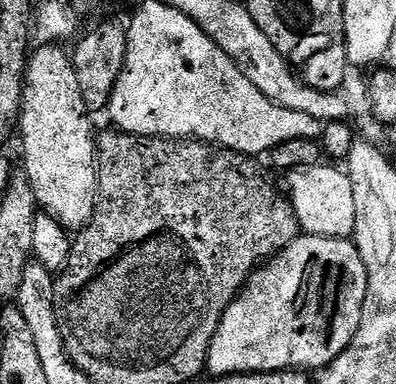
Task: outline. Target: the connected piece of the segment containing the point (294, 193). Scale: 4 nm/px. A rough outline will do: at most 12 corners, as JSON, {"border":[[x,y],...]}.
{"border":[[343,168],[293,172],[286,193],[305,234],[355,234]]}

